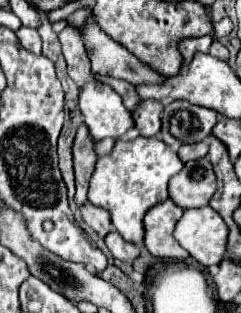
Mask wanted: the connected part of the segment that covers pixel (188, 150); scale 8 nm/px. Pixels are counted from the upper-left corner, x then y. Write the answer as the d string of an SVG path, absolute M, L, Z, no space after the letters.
M193 143L185 144L179 147L178 155L181 157L183 163L191 161L191 159L199 159L199 157L205 157L207 155L207 143Z

